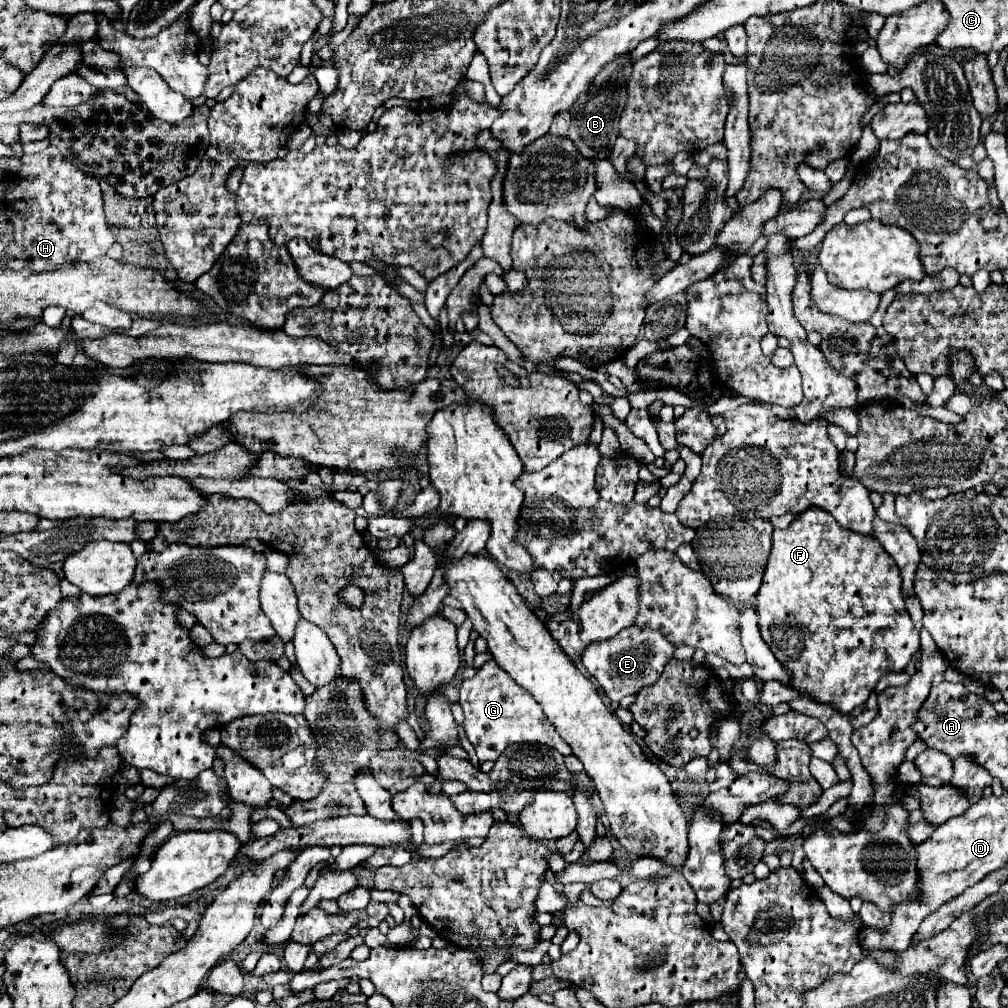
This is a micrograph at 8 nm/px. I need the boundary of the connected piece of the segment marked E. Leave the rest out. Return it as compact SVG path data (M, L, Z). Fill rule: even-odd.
M631 626L621 630L615 638L589 644L581 654L581 664L589 672L589 676L593 676L601 684L605 696L613 702L619 702L621 698L637 694L641 688L655 684L673 654L675 646L671 646L671 642L667 642L667 638L659 634L659 630L639 630L639 626Z

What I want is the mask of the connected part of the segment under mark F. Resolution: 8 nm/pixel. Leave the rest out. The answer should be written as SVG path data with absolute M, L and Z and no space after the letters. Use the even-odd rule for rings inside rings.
M809 508L807 512L799 514L797 520L785 528L785 530L775 530L773 532L773 548L771 548L771 556L769 556L769 564L767 564L767 572L763 576L763 584L757 592L757 614L759 614L759 626L761 626L761 638L767 642L767 646L771 648L771 652L775 654L775 658L781 662L781 666L791 674L791 688L807 694L811 700L815 702L823 702L823 704L831 704L835 710L839 710L841 714L849 714L853 708L861 706L867 702L869 694L873 692L875 684L889 672L903 672L905 666L909 664L911 656L919 650L919 630L915 628L907 608L905 608L905 600L901 594L901 572L895 564L895 560L883 550L883 546L877 542L877 538L873 536L863 536L863 534L855 534L851 530L843 530L835 518L831 514L827 514L821 508Z

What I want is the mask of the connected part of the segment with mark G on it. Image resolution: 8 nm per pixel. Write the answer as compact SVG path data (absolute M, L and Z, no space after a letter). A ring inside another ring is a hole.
M495 660L485 662L473 678L463 680L459 704L465 712L465 736L475 746L477 758L481 762L497 760L501 752L513 744L543 744L555 748L563 756L571 754L569 744L557 734L555 726L551 726L535 698L527 690L519 688Z

